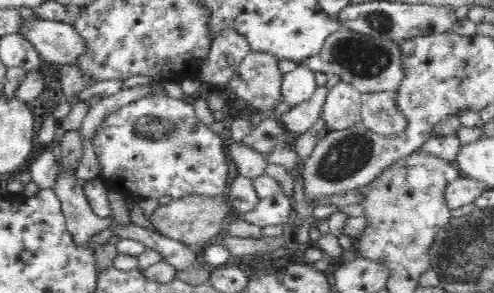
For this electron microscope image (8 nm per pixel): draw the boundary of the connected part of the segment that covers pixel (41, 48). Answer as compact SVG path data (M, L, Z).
M26 18L17 30L32 46L42 61L73 64L85 50L73 26L64 21Z

